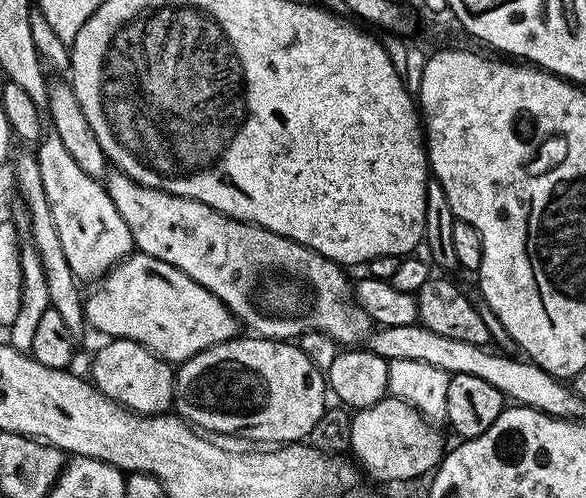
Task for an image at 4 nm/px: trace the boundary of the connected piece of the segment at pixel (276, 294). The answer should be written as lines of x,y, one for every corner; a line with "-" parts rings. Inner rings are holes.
107,172
104,184
110,191
116,211
128,223
128,231
134,240
134,249
147,253
164,263
172,263
188,279
196,279
200,287
212,291
234,312
243,326
246,325
256,337
269,337
272,341
293,342
308,331
320,331
328,335
339,346
354,347
361,339
369,338
372,332
370,317
354,300
352,281
346,278
347,270
337,261
329,261
324,255
259,225
226,217
220,211
200,203
196,199
184,199
180,195
166,193
163,189
153,189
139,185
126,173

